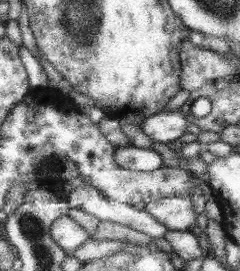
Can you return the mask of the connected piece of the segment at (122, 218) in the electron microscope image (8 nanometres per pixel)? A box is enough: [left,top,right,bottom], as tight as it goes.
[66,182,168,238]

